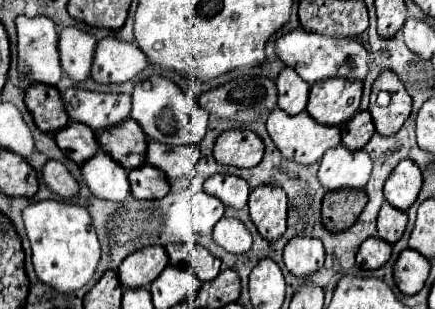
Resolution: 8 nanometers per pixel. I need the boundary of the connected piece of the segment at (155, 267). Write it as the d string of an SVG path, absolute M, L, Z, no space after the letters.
M161 245L139 249L125 257L119 267L119 281L123 287L145 287L149 285L169 263L167 251Z

